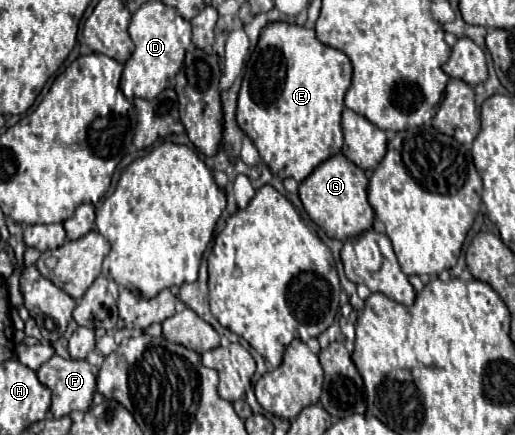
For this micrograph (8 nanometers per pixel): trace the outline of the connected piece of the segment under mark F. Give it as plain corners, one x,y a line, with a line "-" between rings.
53,355
47,363
43,363
37,371
37,377
53,393
53,417
59,419
71,411
87,411
93,401
97,373
99,369
85,359
75,361

